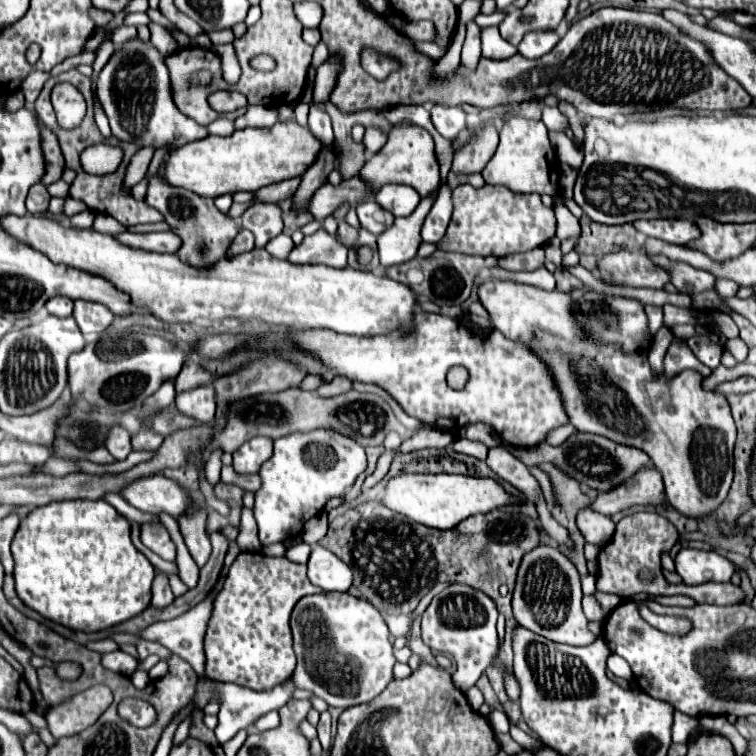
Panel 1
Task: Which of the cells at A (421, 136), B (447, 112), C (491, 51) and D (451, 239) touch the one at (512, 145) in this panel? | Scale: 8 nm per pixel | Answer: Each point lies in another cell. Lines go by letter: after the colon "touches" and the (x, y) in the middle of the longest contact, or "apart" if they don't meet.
A: apart
B: apart
C: apart
D: touches (511, 189)

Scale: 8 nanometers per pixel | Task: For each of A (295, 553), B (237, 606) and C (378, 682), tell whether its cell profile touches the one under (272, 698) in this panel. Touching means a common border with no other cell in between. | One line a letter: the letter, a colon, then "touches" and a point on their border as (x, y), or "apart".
A: apart
B: touches (247, 687)
C: touches (293, 683)

